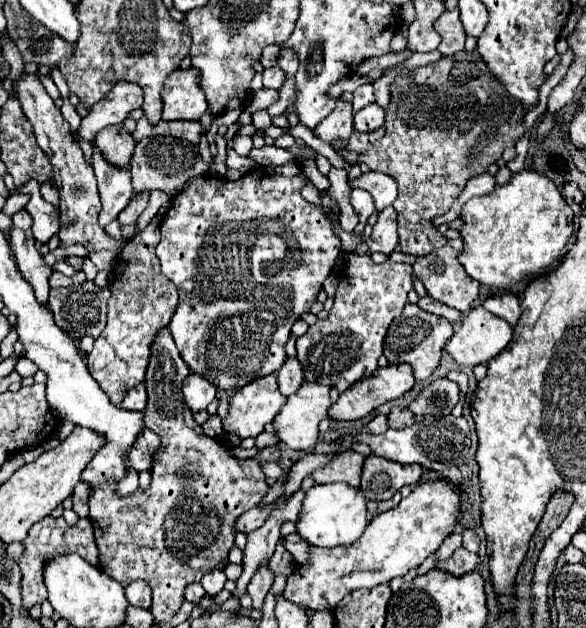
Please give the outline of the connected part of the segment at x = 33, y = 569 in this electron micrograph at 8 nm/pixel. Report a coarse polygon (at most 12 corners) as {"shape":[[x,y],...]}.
{"shape":[[44,517],[28,533],[22,569],[24,611],[46,595],[48,557],[78,553],[98,565],[90,523]]}

